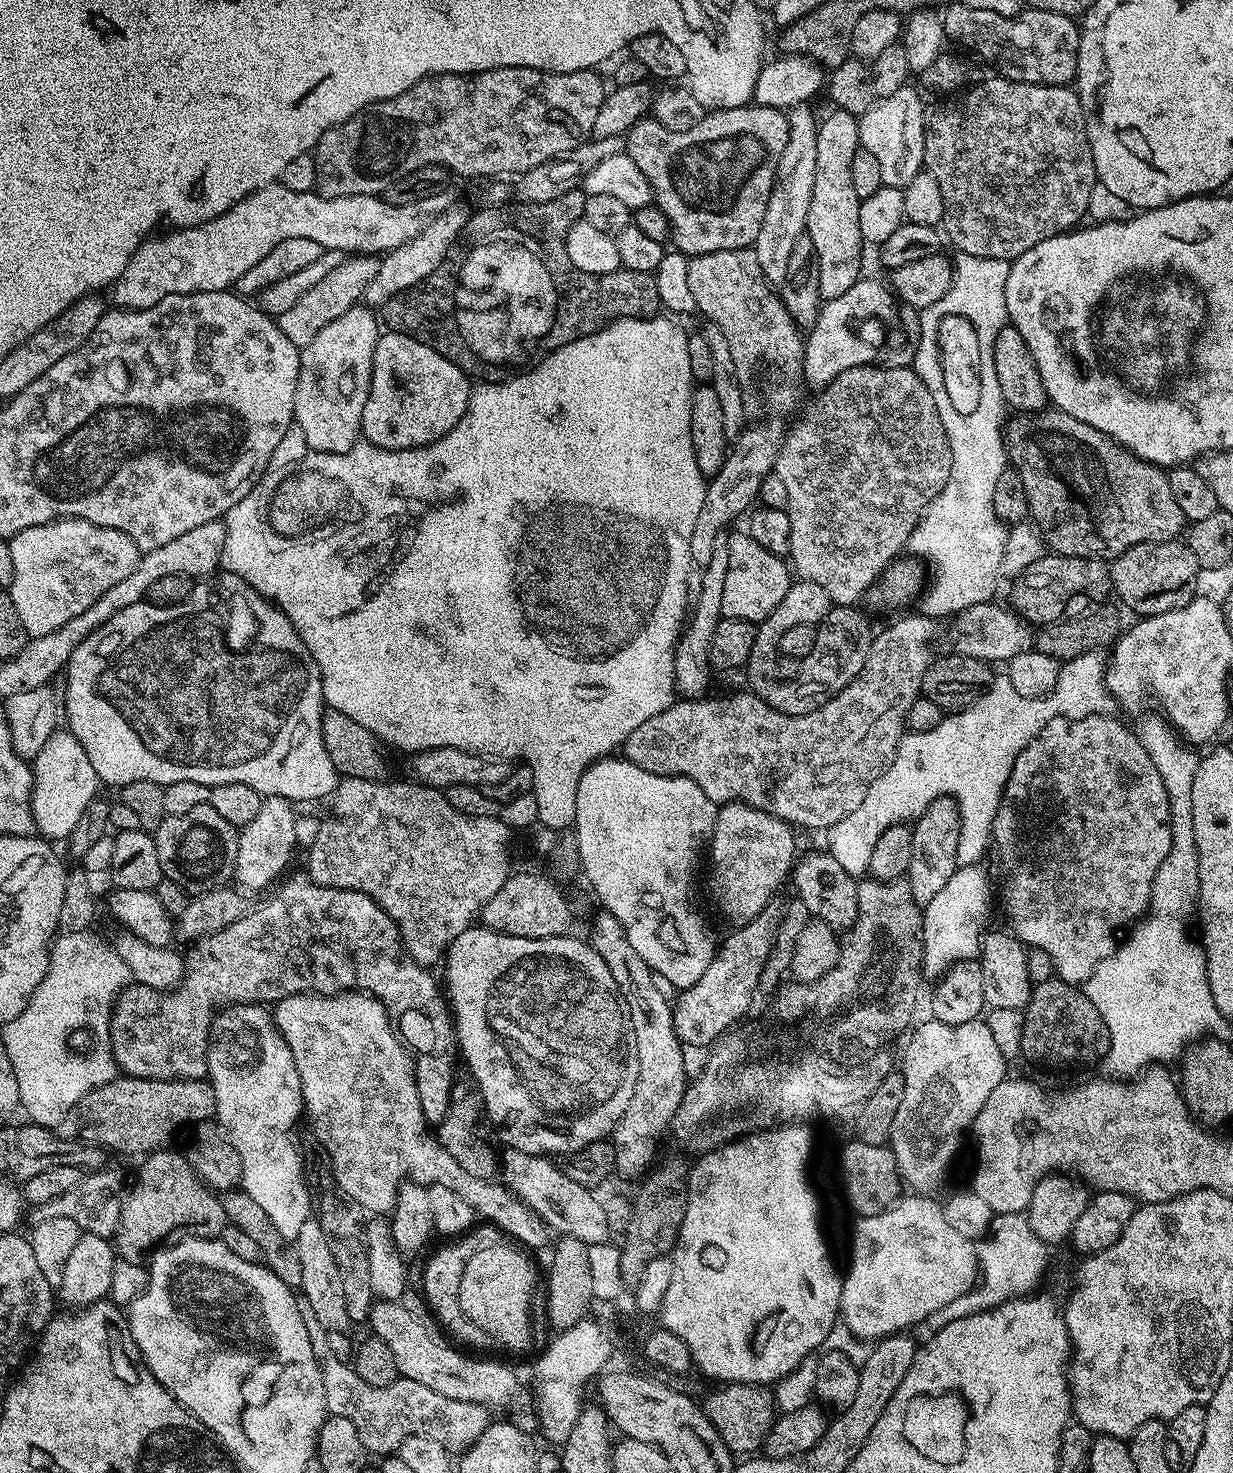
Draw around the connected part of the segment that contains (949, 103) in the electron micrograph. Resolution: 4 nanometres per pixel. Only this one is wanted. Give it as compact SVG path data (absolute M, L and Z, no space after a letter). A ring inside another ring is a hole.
M992 74L989 80L981 79L979 82L973 83L967 90L949 95L941 100L944 101L933 112L931 109L924 121L924 168L938 182L938 190L942 190L942 202L944 203L942 232L947 243L949 240L957 248L955 250L957 253L1011 262L1022 254L1026 254L1026 250L1038 246L1038 242L1046 242L1046 238L1060 236L1063 232L1075 229L1083 221L1080 219L1087 214L1088 207L1092 204L1092 191L1097 191L1098 181L1094 154L1090 150L1088 141L1086 118L1075 87L1062 84L1046 86L1045 84L1014 82L1005 76Z

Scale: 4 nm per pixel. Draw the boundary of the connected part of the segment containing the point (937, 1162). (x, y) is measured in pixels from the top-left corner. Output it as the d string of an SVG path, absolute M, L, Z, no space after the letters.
M931 1018L925 1020L925 1024L915 1025L916 1033L904 1048L904 1089L902 1102L892 1119L890 1147L903 1183L907 1187L909 1184L913 1193L936 1194L944 1184L943 1176L955 1166L964 1148L964 1135L969 1135L972 1123L978 1118L982 1106L986 1106L986 1098L994 1094L994 1086L1006 1079L1006 1061L1002 1054L998 1054L998 1046L983 1019L961 1024L947 1024Z

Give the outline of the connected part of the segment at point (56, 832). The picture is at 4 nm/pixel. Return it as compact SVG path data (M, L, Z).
M67 730L53 732L32 761L31 810L33 825L45 839L57 842L66 840L82 818L83 811L94 799L100 783L86 750L75 735Z

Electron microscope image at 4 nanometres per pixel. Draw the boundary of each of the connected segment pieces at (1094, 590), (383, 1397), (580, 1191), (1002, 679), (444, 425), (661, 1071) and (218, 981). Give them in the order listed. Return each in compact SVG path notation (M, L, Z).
M1042 555L1017 575L1014 582L1011 607L1033 626L1048 625L1064 618L1069 611L1068 603L1075 596L1088 595L1093 601L1100 602L1105 599L1104 595L1113 591L1111 570L1105 561L1077 556Z
M297 1295L296 1305L310 1335L311 1349L319 1362L328 1413L331 1416L349 1418L354 1423L358 1438L369 1455L393 1455L399 1451L401 1442L412 1436L433 1438L450 1454L462 1454L484 1433L488 1418L484 1416L486 1408L483 1404L447 1398L419 1385L413 1379L401 1376L389 1386L370 1386L362 1381L353 1365L339 1361L331 1352L329 1333L315 1317L310 1298Z
M508 1148L504 1156L503 1183L516 1197L537 1212L553 1233L560 1236L574 1236L589 1246L600 1246L610 1236L606 1222L604 1202L595 1191L586 1186L578 1186L571 1178L566 1178L563 1167L547 1155L526 1154L517 1148Z
M1103 651L1081 654L1073 660L1061 663L1060 677L1052 692L1047 696L1034 698L1018 694L1008 675L1000 674L993 679L988 691L983 692L974 703L969 704L967 708L961 708L959 712L945 715L940 724L934 726L934 730L905 731L890 766L874 781L870 790L866 790L862 806L858 806L854 814L846 814L846 818L842 818L842 822L838 822L833 828L827 829L826 850L842 865L842 870L846 870L846 874L857 878L863 877L870 866L870 850L874 850L882 830L890 830L890 826L895 824L915 821L917 816L921 816L927 810L930 802L943 796L951 796L960 810L958 861L961 865L980 864L984 851L987 848L989 851L992 824L996 821L1004 798L1004 787L1020 751L1054 718L1068 716L1071 720L1077 720L1083 716L1102 716L1113 711L1114 701L1104 681L1105 667L1106 656Z
M385 331L376 343L372 381L362 410L363 439L386 450L421 448L442 438L466 414L473 385L454 362L401 332Z
M600 910L592 920L590 943L602 962L610 966L614 982L618 982L626 1010L630 1014L630 1026L634 1026L634 1042L638 1050L638 1082L626 1114L610 1133L616 1151L616 1172L624 1176L636 1176L649 1171L652 1159L660 1148L660 1139L671 1129L672 1119L684 1097L684 1089L690 1083L690 1075L684 1069L684 1052L678 1034L674 1030L672 1004L659 988L657 977L650 966L642 962L638 950L630 946L622 922L614 914Z
M307 874L291 876L292 875L289 875L287 879L275 889L277 892L274 893L269 900L264 900L257 908L255 905L251 910L245 912L242 918L238 918L238 922L226 926L226 930L218 930L218 934L210 934L202 940L195 941L195 943L189 947L192 949L186 952L184 956L184 978L176 985L174 990L163 992L162 990L151 988L145 984L133 983L121 992L120 999L116 1001L112 1015L108 1021L108 1025L110 1026L110 1042L112 1043L112 1056L116 1060L117 1069L126 1076L150 1078L151 1080L202 1080L205 1079L208 1074L208 1031L212 1025L213 1015L217 1010L233 1004L267 1005L269 1002L275 1002L282 998L290 998L299 992L331 994L334 992L360 989L380 999L393 1025L398 1026L400 1039L404 1041L408 1051L412 1053L412 1063L416 1069L418 1098L422 1102L422 1114L428 1120L429 1125L439 1126L442 1122L442 1118L446 1114L448 1103L452 1097L452 1085L457 1079L456 1060L458 1064L458 1045L454 1033L454 1017L450 1011L449 1001L446 999L441 985L438 983L438 980L438 985L436 985L435 978L428 973L431 971L429 971L425 965L414 962L412 955L405 949L404 940L400 937L398 926L390 918L390 914L386 914L386 910L382 910L382 906L378 906L378 902L374 902L374 898L370 898L358 890L327 888L321 884L314 883Z

